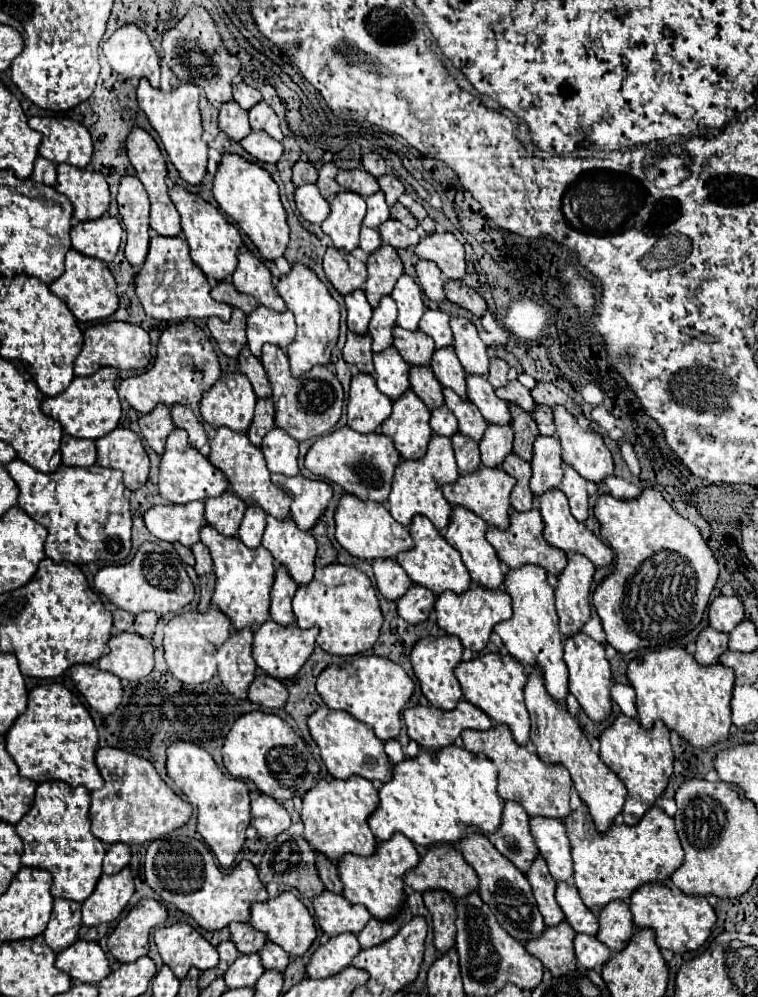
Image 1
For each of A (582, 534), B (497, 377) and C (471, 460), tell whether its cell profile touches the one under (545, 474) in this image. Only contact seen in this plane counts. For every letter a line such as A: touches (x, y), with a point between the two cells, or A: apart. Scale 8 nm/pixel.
A: touches (546, 492)
B: apart
C: apart

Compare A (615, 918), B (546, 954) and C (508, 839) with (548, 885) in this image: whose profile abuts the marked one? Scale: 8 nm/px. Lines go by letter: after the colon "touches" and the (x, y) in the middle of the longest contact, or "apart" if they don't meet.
A: apart
B: touches (556, 924)
C: touches (530, 865)

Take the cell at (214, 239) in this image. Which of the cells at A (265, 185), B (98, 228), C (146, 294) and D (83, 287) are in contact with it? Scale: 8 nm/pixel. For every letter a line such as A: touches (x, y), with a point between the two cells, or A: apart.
A: touches (229, 220)
B: apart
C: touches (194, 262)
D: apart

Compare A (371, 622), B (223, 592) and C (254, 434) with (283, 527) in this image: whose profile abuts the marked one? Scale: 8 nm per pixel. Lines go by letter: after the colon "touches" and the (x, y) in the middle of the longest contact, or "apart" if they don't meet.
A: touches (310, 580)
B: touches (270, 553)
C: apart

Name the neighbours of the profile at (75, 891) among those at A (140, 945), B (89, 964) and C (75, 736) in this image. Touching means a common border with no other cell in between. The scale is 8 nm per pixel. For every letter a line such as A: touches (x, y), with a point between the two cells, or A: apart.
A: apart
B: apart
C: touches (67, 784)

